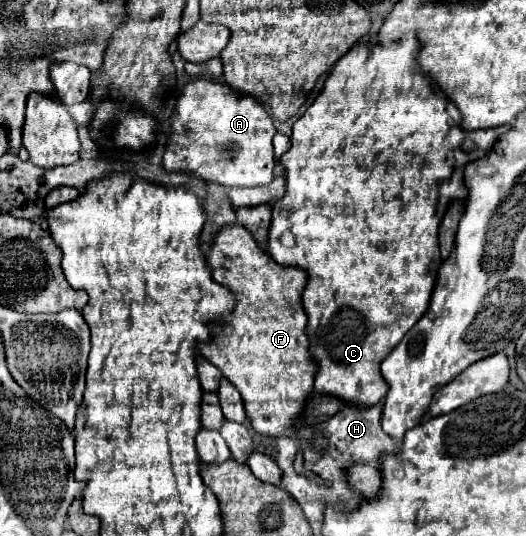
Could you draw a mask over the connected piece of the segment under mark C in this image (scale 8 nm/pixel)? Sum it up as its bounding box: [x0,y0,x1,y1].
[267,34,509,406]

